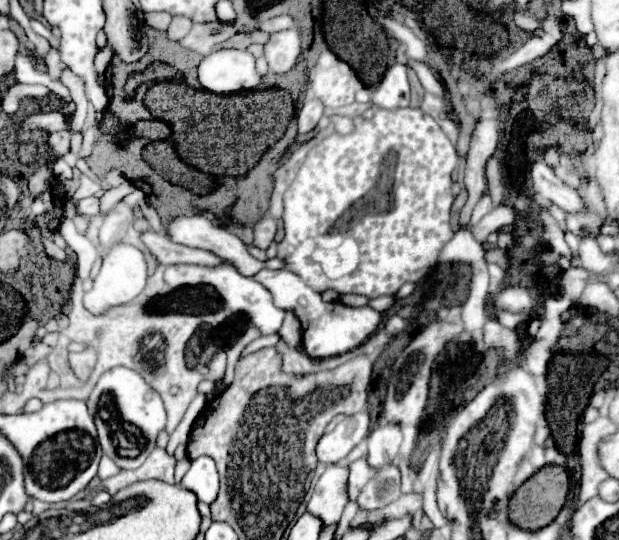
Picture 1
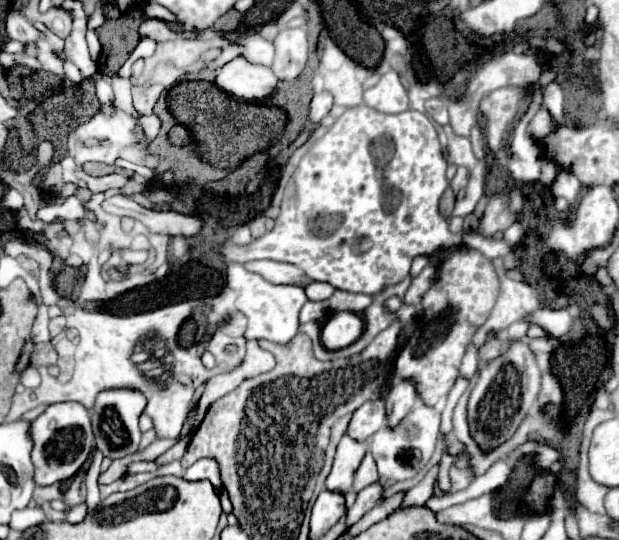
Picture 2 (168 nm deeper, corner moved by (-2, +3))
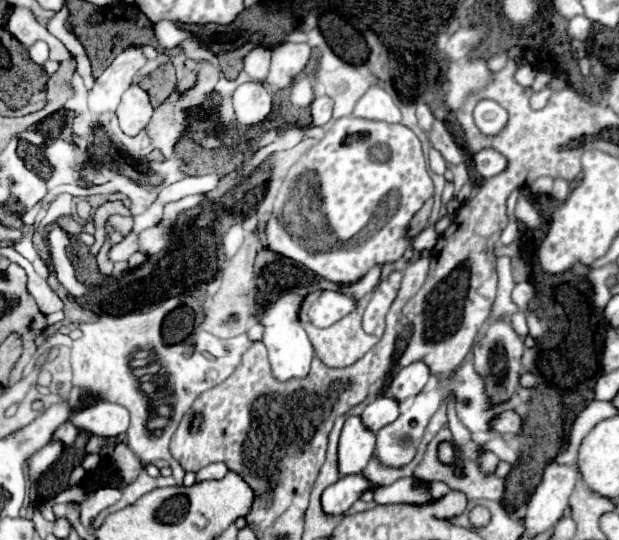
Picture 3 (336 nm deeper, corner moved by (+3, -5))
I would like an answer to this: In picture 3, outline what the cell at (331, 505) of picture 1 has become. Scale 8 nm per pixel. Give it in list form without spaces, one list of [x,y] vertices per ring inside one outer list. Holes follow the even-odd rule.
[[[349,415],[339,439],[339,473],[355,475],[361,473],[375,451],[375,433],[367,429],[361,417]]]

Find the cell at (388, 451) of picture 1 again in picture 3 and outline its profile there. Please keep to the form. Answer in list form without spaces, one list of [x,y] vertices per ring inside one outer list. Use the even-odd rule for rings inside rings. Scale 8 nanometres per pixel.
[[[413,361],[411,365],[401,367],[395,373],[395,377],[393,377],[391,385],[389,385],[389,393],[397,401],[403,401],[409,395],[417,395],[425,387],[425,383],[429,381],[429,377],[431,377],[429,367],[423,361]]]

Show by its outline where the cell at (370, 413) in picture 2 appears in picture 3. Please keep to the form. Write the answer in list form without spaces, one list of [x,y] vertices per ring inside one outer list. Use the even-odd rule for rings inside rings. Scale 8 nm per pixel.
[[[379,395],[373,399],[373,403],[365,407],[361,417],[371,431],[379,431],[381,427],[393,423],[399,417],[399,401],[389,395]]]

